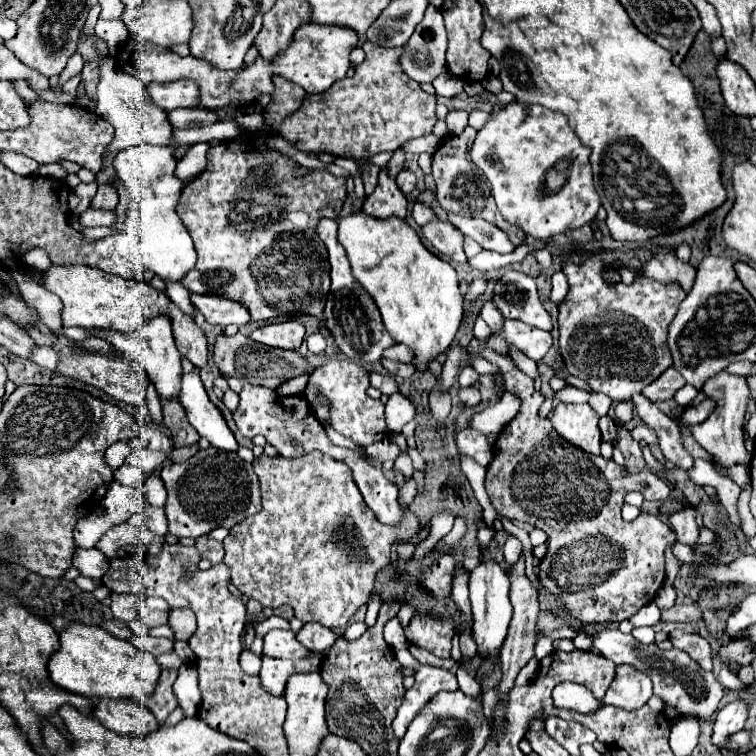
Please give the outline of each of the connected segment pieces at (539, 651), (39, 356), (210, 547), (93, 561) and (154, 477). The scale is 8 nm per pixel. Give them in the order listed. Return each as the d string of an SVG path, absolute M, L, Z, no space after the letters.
M543 637L535 645L535 653L539 661L552 652L553 652L552 641L547 637Z
M42 347L42 351L36 351L36 355L34 355L34 357L30 359L30 361L38 363L38 365L40 365L40 367L44 367L44 369L56 371L56 367L58 367L58 361L60 361L60 357L58 357L58 353L56 353L54 349Z
M200 537L200 539L196 539L196 549L198 549L200 557L206 559L206 561L210 561L212 565L216 565L216 563L220 563L224 559L224 547L216 539Z
M92 547L92 549L76 549L74 567L76 567L82 575L92 577L94 581L98 581L98 583L100 583L102 575L108 571L108 565L110 565L108 557L104 557L98 549L94 549L94 547Z
M152 473L144 479L144 483L138 487L142 491L142 495L156 507L162 507L164 501L166 501L166 487L164 487L164 481L158 473Z

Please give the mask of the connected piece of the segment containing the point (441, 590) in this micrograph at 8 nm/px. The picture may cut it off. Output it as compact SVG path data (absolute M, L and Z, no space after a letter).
M444 555L438 563L434 563L426 571L426 575L422 577L422 583L438 597L446 597L446 593L450 591L450 579L452 579L452 557Z

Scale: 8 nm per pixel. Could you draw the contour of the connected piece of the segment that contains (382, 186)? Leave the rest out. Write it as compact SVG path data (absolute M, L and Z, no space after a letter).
M388 167L380 169L378 175L378 185L374 189L372 195L366 197L364 201L364 211L372 217L388 217L388 215L396 215L396 217L406 217L406 197L404 193L398 189L396 181L388 175Z

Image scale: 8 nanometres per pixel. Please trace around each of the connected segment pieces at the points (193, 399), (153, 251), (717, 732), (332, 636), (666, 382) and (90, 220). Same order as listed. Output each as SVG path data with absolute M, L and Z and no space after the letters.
M198 367L182 375L182 387L178 393L178 401L182 403L186 411L188 423L198 431L200 437L208 439L212 447L218 447L222 451L238 449L234 433L228 429L220 409L208 399L204 391Z
M236 121L232 123L212 123L200 129L178 129L178 141L174 145L136 145L122 149L114 157L114 169L116 177L124 183L124 187L130 191L130 201L138 203L140 219L138 219L138 241L140 241L140 253L142 263L156 273L164 283L180 283L184 275L194 269L197 253L194 243L186 231L186 227L180 223L180 217L176 215L176 205L180 201L184 181L174 175L176 159L174 153L182 145L192 145L194 141L224 141L240 133L240 125Z
M736 699L718 711L718 717L714 721L714 735L712 735L712 743L716 747L720 747L730 733L736 733L744 727L748 719L748 709L750 709L748 701Z
M306 623L306 625L298 631L296 639L298 639L306 649L310 649L310 651L314 651L314 653L324 653L324 651L330 649L332 643L336 641L336 633L334 633L332 629L328 629L328 627L324 627L324 625L320 625L320 623Z
M668 367L668 371L664 371L656 381L652 381L648 387L644 387L642 393L652 403L660 403L660 401L672 399L674 393L684 385L686 385L686 379L674 367Z
M86 209L82 215L82 223L86 227L96 227L96 225L114 225L116 223L116 211L108 209Z

